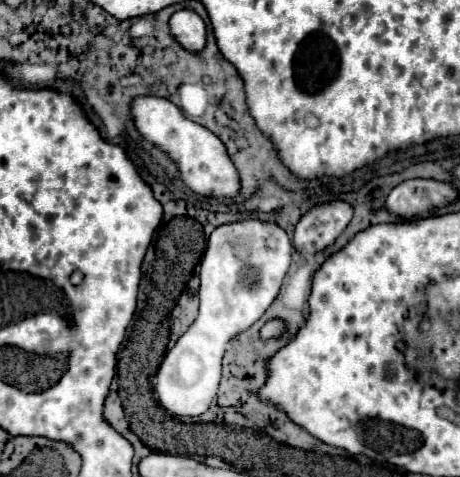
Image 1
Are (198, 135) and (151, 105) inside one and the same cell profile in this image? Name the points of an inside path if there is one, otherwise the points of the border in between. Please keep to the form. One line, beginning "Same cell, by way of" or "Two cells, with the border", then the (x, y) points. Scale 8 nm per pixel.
Same cell, by way of (160, 109)

